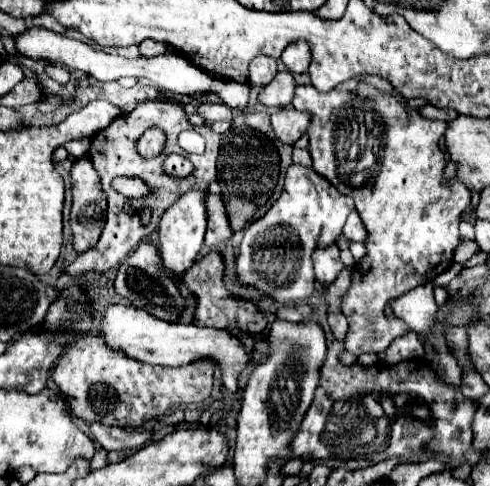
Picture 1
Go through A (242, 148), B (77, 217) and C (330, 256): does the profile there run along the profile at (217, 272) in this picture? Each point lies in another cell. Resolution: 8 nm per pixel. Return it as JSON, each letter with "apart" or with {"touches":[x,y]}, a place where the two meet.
{"A":"apart","B":"apart","C":"apart"}

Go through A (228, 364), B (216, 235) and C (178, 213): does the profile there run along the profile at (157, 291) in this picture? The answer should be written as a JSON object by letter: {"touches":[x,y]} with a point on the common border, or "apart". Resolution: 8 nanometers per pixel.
{"A":{"touches":[150,313]},"B":"apart","C":{"touches":[162,263]}}

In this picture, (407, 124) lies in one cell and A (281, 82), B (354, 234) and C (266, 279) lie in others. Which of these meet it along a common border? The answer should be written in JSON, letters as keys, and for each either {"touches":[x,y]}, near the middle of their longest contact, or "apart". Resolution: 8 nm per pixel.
{"A":{"touches":[293,96]},"B":{"touches":[362,224]},"C":{"touches":[334,186]}}

